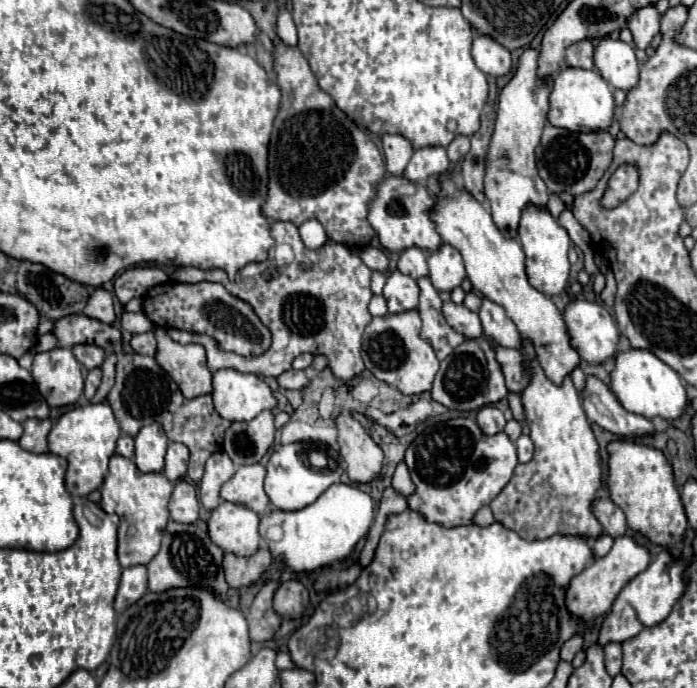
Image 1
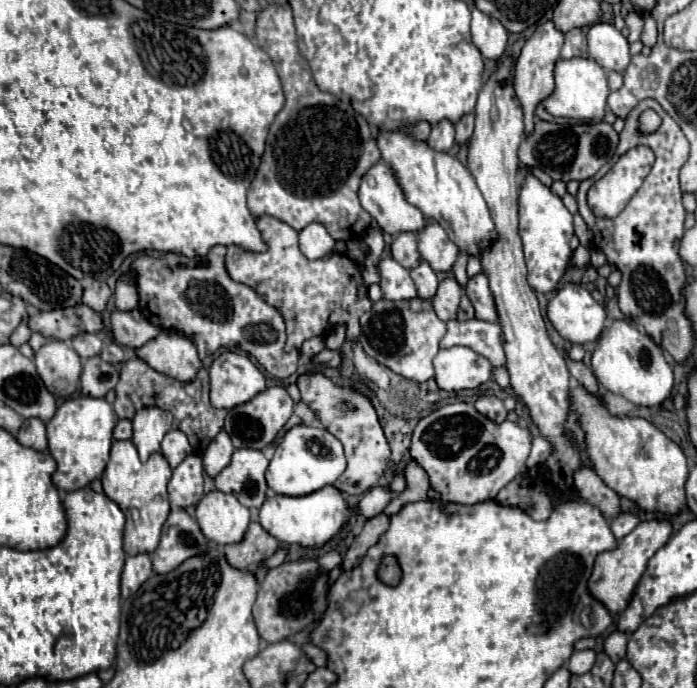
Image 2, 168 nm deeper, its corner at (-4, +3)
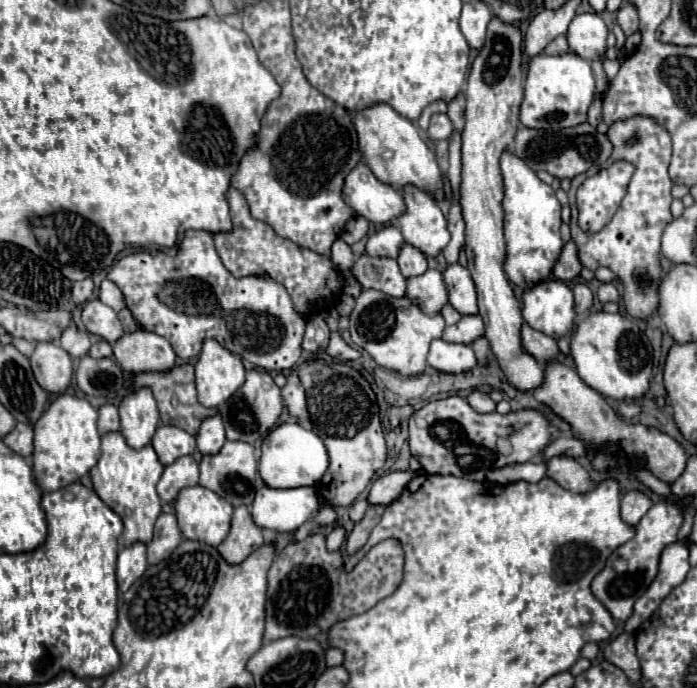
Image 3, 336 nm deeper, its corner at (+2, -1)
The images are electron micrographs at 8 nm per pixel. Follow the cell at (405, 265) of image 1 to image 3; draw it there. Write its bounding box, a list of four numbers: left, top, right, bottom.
[365,226,403,258]

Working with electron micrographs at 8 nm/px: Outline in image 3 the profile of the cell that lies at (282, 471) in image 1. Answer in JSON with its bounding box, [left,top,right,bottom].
[259,422,329,488]

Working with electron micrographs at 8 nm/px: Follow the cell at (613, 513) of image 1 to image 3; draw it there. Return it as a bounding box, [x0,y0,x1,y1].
[545,456,593,492]

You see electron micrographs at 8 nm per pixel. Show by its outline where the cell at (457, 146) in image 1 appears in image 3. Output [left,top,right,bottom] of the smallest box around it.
[447,92,465,130]

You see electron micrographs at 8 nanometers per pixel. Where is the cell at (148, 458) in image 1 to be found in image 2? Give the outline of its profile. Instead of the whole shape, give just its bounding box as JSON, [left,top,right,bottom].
[133,408,171,462]

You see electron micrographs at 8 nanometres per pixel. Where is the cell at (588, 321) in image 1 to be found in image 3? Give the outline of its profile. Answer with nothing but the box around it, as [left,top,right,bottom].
[521,280,575,338]

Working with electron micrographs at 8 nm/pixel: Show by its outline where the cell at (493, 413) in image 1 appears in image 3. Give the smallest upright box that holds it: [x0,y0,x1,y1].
[467,390,495,412]

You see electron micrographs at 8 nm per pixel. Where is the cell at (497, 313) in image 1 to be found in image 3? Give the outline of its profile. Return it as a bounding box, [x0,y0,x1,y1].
[443,264,477,314]

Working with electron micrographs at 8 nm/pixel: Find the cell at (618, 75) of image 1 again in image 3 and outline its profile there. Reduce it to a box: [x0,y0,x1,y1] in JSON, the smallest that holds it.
[567,12,607,60]

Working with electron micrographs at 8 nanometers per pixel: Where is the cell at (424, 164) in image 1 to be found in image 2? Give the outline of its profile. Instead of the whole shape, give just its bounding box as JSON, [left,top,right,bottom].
[427,120,455,152]

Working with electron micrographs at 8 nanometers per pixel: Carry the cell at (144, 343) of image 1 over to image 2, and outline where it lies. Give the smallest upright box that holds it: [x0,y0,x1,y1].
[111,310,161,348]

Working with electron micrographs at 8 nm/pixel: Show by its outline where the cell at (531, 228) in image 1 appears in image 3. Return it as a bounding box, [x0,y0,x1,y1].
[501,150,561,288]

